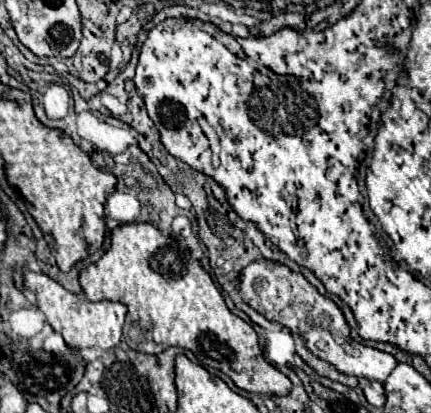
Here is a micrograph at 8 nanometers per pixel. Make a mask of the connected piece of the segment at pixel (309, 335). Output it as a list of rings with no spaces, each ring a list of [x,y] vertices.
[[[257,260],[249,264],[241,272],[239,292],[243,300],[255,310],[259,310],[267,320],[275,320],[287,326],[291,332],[301,334],[307,342],[307,348],[315,356],[333,364],[339,372],[345,372],[357,378],[385,382],[389,378],[389,372],[393,372],[393,368],[397,366],[395,356],[387,352],[381,352],[369,346],[351,344],[347,322],[343,318],[343,312],[335,306],[335,302],[319,294],[317,288],[311,286],[301,274],[289,270],[283,264],[269,262],[269,260]]]

